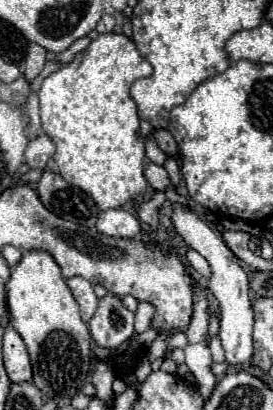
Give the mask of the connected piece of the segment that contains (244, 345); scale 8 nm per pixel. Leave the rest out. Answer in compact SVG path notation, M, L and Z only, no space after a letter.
M181 204L173 206L173 224L175 224L177 234L181 234L183 240L191 248L195 248L203 258L207 258L207 262L211 266L213 274L207 280L207 288L219 300L219 320L221 320L219 338L221 338L221 344L225 348L227 362L231 366L241 366L243 362L249 362L251 356L253 356L253 338L251 338L251 332L253 332L253 310L251 310L247 274L237 264L235 254L227 248L227 244L223 242L221 234L215 232L199 216L195 216L187 206L181 206Z

